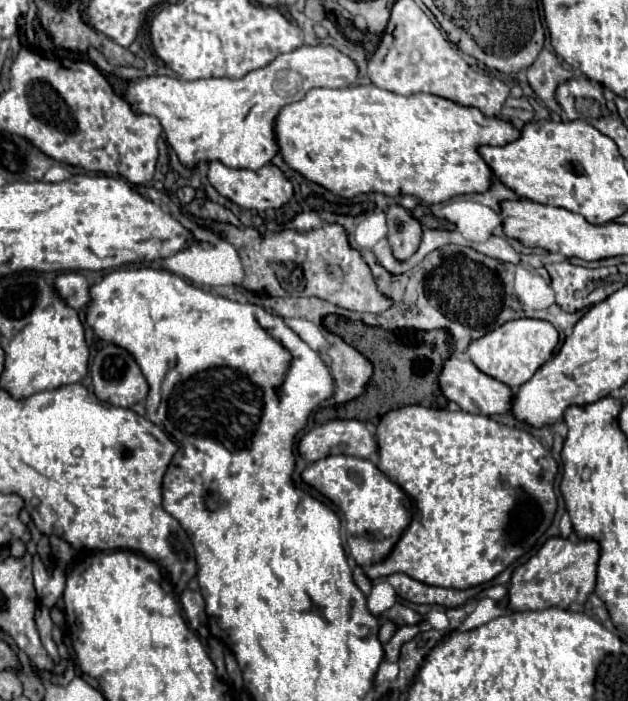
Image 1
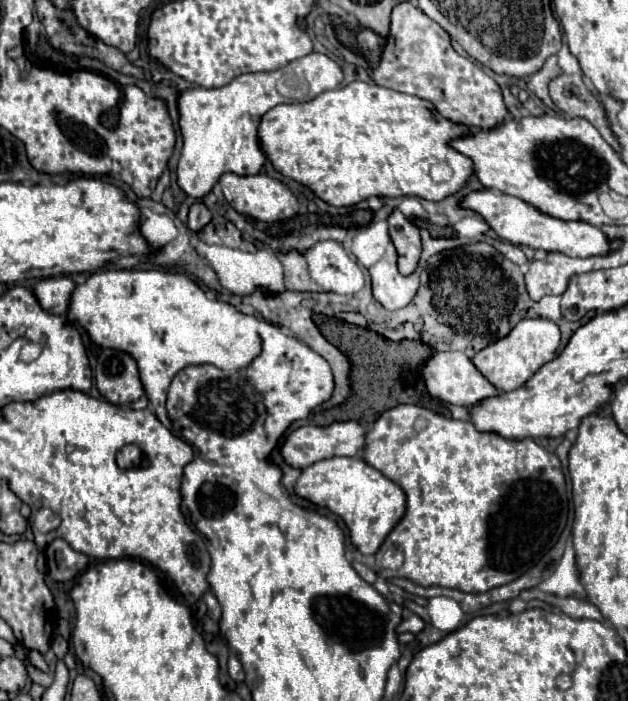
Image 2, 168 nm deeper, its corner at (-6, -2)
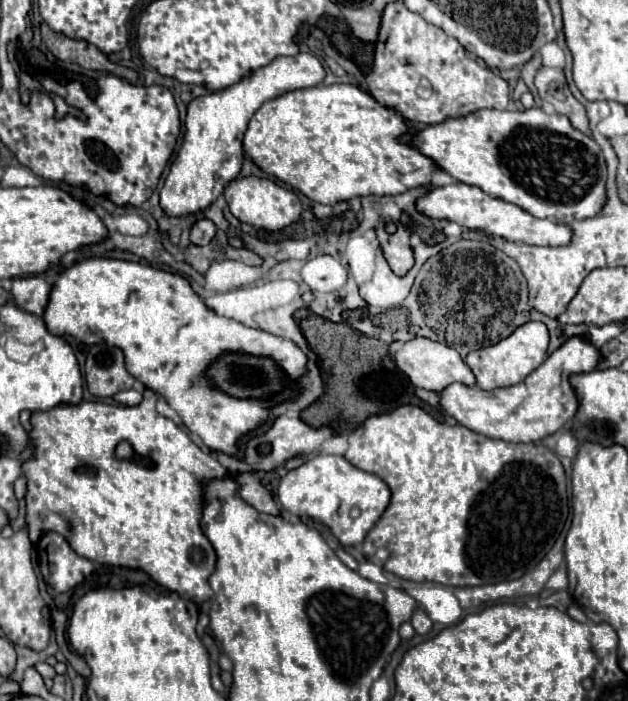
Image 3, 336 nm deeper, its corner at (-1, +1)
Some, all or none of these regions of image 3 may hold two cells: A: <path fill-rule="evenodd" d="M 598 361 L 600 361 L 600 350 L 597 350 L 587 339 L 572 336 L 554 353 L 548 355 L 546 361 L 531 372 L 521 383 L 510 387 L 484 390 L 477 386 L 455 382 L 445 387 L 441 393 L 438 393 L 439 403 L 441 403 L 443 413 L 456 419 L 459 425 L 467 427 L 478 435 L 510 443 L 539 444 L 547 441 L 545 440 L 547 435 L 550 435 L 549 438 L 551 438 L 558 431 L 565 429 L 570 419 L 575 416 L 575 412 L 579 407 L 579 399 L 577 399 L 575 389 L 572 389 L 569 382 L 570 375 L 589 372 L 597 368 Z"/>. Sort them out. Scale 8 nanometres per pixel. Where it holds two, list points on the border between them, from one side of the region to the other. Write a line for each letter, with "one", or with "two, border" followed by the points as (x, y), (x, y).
A: one

